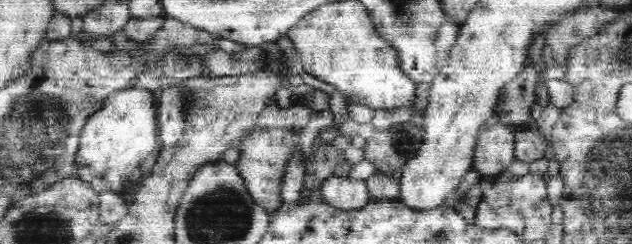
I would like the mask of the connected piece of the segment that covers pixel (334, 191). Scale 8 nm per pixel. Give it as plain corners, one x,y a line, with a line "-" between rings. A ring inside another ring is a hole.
349,176
330,177
320,192
325,195
327,203
344,210
365,207
373,200
366,181

